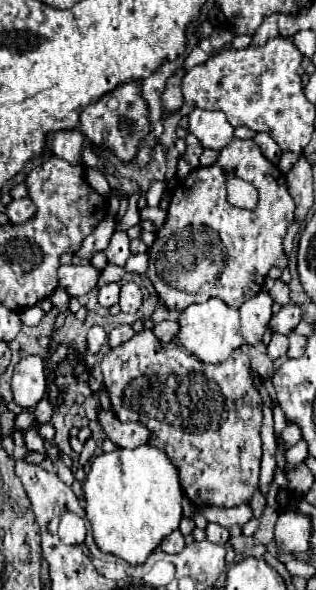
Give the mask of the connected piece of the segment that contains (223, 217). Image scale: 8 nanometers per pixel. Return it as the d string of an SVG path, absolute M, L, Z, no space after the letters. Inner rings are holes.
M233 139L227 147L221 149L215 165L197 167L195 171L191 171L189 177L185 177L177 185L171 197L167 221L163 229L157 231L157 239L149 249L147 269L147 277L157 289L161 303L167 309L183 311L193 303L201 303L209 297L219 297L229 307L239 309L245 301L249 301L263 289L263 281L271 267L287 267L287 257L283 253L283 237L287 233L287 227L293 223L293 209L295 203L287 191L285 175L279 171L279 167L265 159L265 155L253 139ZM225 171L233 171L237 177L255 185L255 189L259 191L259 203L255 211L237 209L227 203ZM207 237L221 239L225 251L223 271L211 285L205 285L203 289L199 285L183 285L181 279L185 271L179 269L179 265L173 265L173 271L169 273L169 247L179 245L181 241L207 241ZM169 275L173 275L177 287L169 285Z

